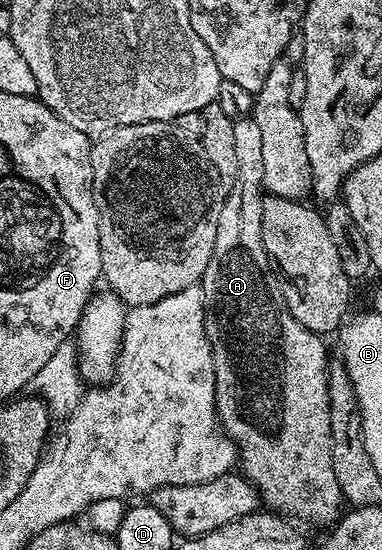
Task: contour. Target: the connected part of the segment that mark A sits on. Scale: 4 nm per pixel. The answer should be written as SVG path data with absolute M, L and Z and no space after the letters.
M240 117L234 120L233 146L237 152L237 169L233 172L234 178L232 179L239 179L233 180L231 192L222 196L223 207L217 213L217 241L213 241L213 257L209 257L209 265L201 280L205 333L213 353L213 369L215 370L215 412L219 415L219 426L222 427L223 432L230 439L235 440L238 454L241 456L241 467L243 463L241 474L256 488L264 508L282 513L295 521L304 519L307 523L331 525L340 518L345 507L345 500L337 485L337 477L333 475L333 461L331 460L331 414L329 413L329 384L327 383L329 358L327 359L327 347L323 344L326 342L324 336L305 329L305 325L301 325L301 321L297 321L293 313L289 313L280 280L273 270L271 260L267 258L265 241L261 233L261 209L265 198L263 189L265 165L261 150L261 129L257 129L254 118Z

